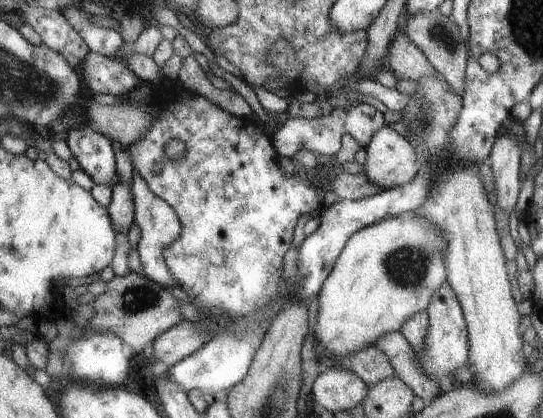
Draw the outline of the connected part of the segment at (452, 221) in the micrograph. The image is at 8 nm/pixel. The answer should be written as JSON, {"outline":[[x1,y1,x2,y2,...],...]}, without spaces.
{"outline":[[450,165,442,169,434,179,426,201,414,209,414,215,428,219,432,225,444,231,446,247,446,284,454,289,458,302,462,303,462,315,469,334,469,365,467,374,473,386,502,391,524,373,526,361,522,349,522,337,518,333,520,313,512,301,504,257,498,245,496,223,492,205,486,199,476,165]]}

